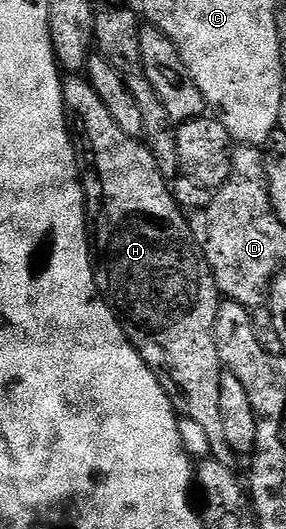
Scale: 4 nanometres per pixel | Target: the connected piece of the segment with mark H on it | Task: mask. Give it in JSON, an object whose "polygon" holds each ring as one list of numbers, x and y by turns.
{"polygon":[[66,78,61,84,61,92,63,93,65,124,69,127,73,149,77,153,79,167,83,172,85,198,88,210,91,212,91,243,95,248,93,276,97,282,98,296,104,299,105,304,113,310,113,316,119,321,123,333,129,338,131,345,139,353,139,357,143,357,143,361,149,366,151,373,155,373,159,385,163,385,163,389,167,393,174,411,182,419,195,421,207,433,207,441,211,443,212,458,217,459,221,463,232,464,235,456,233,450,227,445,227,437,223,437,223,416,219,414,219,385,221,384,223,368,221,366,221,358,217,352,217,346,215,345,215,337,213,336,219,306,219,292,215,277,193,239,193,229,190,220,187,218,186,212,182,211,173,200,170,184,159,173,159,165,155,165,155,157,151,157,149,148,145,146,141,139,127,137,127,133,123,133,123,129,119,129,119,125,115,125,115,120,112,119,111,113,107,113,107,105,103,105,103,101,99,101,99,93,95,93,95,89,91,89,88,78]]}

